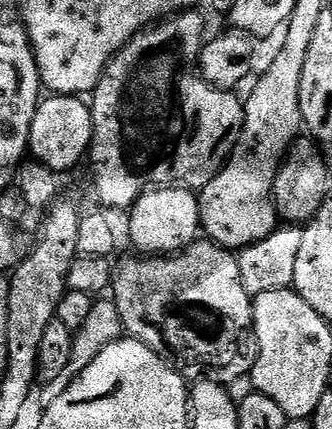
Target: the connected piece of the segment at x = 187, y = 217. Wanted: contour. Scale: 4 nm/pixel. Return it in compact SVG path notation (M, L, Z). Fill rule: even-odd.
M179 186L153 188L131 207L128 218L128 234L144 256L171 256L181 253L201 237L200 199L191 190Z

